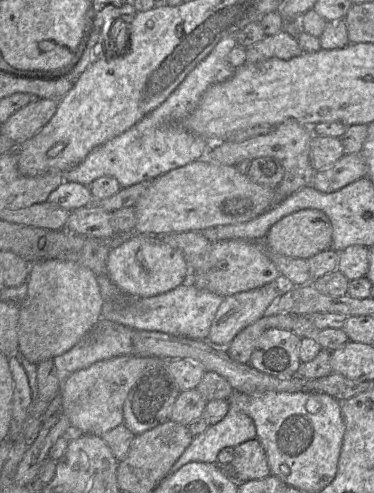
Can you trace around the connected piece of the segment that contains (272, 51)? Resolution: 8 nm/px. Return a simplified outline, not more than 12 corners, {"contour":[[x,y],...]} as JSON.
{"contour":[[285,29],[245,49],[245,64],[303,54]]}

